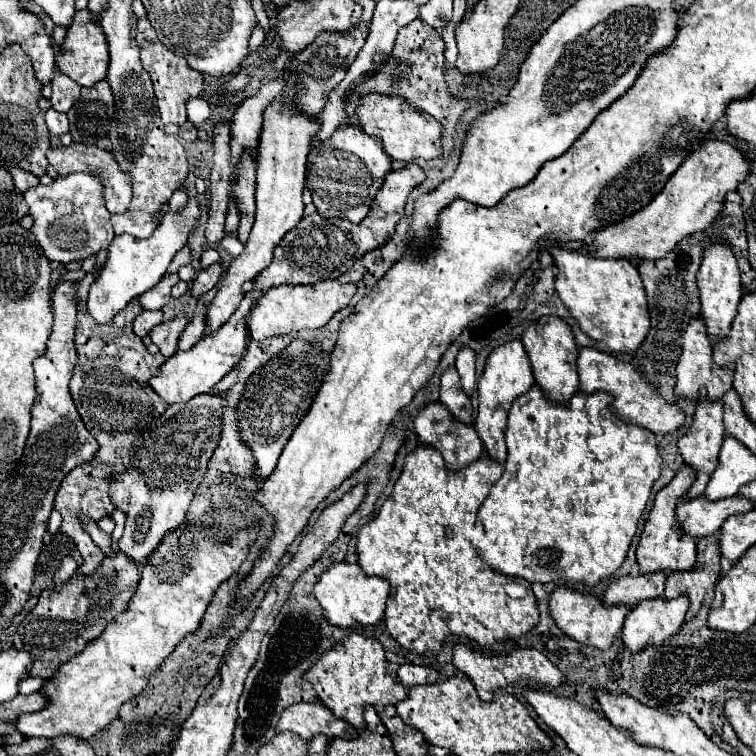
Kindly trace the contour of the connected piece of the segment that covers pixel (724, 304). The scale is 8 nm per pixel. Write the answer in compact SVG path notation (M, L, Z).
M719 243L719 245L711 245L703 251L703 261L701 261L701 267L697 273L697 285L701 291L701 313L703 313L703 319L707 325L707 333L709 333L711 343L715 343L729 333L733 317L737 315L737 305L743 297L739 267L737 267L735 255L731 253L731 245Z

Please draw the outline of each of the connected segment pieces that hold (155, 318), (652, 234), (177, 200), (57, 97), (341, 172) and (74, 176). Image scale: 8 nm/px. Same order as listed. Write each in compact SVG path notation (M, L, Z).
M141 311L133 321L133 333L145 337L161 321L163 321L163 311Z
M703 141L695 149L675 175L667 181L663 191L639 213L633 213L621 223L609 225L597 231L591 245L593 257L623 257L623 259L661 259L669 253L681 239L691 233L707 229L715 217L721 213L725 203L725 193L735 191L739 183L747 179L751 171L749 157L743 155L735 145L727 141Z
M177 189L177 191L173 193L171 201L169 201L169 211L173 211L173 213L179 213L179 211L181 211L185 205L187 205L187 191L183 191L183 189Z
M55 71L55 77L53 77L51 85L53 85L53 95L51 95L53 109L61 111L61 113L67 113L71 109L71 105L79 99L81 87L75 81L67 79L65 75L61 75L57 71Z
M341 125L331 139L313 145L309 153L305 187L313 195L317 213L327 219L349 219L353 223L363 221L385 175L392 170L391 162L379 137L363 133L355 125Z
M71 173L63 179L55 179L51 185L37 185L23 193L29 215L33 219L31 233L39 241L49 261L67 265L71 261L85 261L87 257L107 249L113 241L111 213L103 201L103 187L99 177L89 173Z

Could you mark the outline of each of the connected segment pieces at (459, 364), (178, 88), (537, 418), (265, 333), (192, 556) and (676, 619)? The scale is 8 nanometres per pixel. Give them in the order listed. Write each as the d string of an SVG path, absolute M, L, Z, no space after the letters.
M469 347L459 349L455 367L457 367L459 375L461 375L463 391L465 391L467 395L471 395L473 389L475 389L475 385L477 385L477 379L475 379L475 351L469 349Z
M141 17L137 19L137 47L141 53L141 65L143 69L151 75L153 81L153 89L155 89L155 97L157 97L157 107L161 113L163 123L175 123L175 125L183 125L187 121L187 113L185 113L185 103L191 97L199 97L199 93L205 89L203 85L203 75L195 69L191 69L187 65L187 59L171 53L159 39L155 29L151 27L151 23Z
M533 385L527 393L519 395L509 411L509 423L505 429L505 439L507 439L507 461L505 461L505 473L501 475L501 479L491 487L487 499L483 501L483 505L479 507L477 513L477 523L475 523L475 535L473 535L473 545L479 549L483 561L493 567L499 569L505 575L511 577L521 577L527 579L529 583L549 583L549 581L581 581L585 585L595 585L599 583L603 577L609 577L615 573L615 569L623 563L627 549L631 545L631 539L635 535L637 529L637 521L647 505L647 499L651 495L651 487L653 483L659 479L661 475L661 455L657 449L657 441L655 435L649 429L641 429L639 425L627 425L621 419L617 419L613 415L613 411L609 409L609 401L611 395L609 393L583 393L577 391L571 397L571 403L549 403L549 399L543 395L543 391Z
M319 281L315 285L279 285L267 289L259 301L255 301L249 317L247 329L249 337L261 341L273 335L287 335L301 329L319 329L329 323L329 319L343 307L349 305L357 285L339 281Z
M249 527L245 531L237 531L233 539L227 543L217 543L211 535L205 535L203 531L173 531L169 533L163 543L157 547L157 551L149 557L145 567L141 569L141 581L135 591L135 595L129 601L127 611L123 611L119 617L115 617L113 623L107 625L103 635L83 653L77 653L71 661L63 663L57 673L45 681L41 693L49 701L45 709L35 711L35 713L25 713L19 715L17 719L17 731L23 737L61 737L61 735L73 735L73 737L83 737L91 739L95 733L105 729L115 717L119 707L139 695L143 687L149 681L149 675L161 667L167 655L173 653L175 645L189 633L193 633L201 617L205 615L205 609L215 593L215 589L227 581L233 573L239 571L239 565L245 561L251 543L257 537L257 527Z
M657 597L655 601L641 601L625 617L621 639L627 649L639 653L645 645L661 645L667 637L679 631L689 609L687 597L667 601Z

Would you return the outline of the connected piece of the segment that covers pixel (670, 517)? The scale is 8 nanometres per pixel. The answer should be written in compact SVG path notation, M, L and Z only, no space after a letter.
M681 465L677 475L673 477L673 481L655 495L653 509L651 509L647 521L645 521L645 529L641 533L641 541L639 541L639 547L637 547L637 563L639 563L641 573L687 571L695 565L697 539L695 537L685 537L685 533L679 529L679 523L677 523L677 517L675 517L677 501L689 491L693 481L695 481L693 467Z

